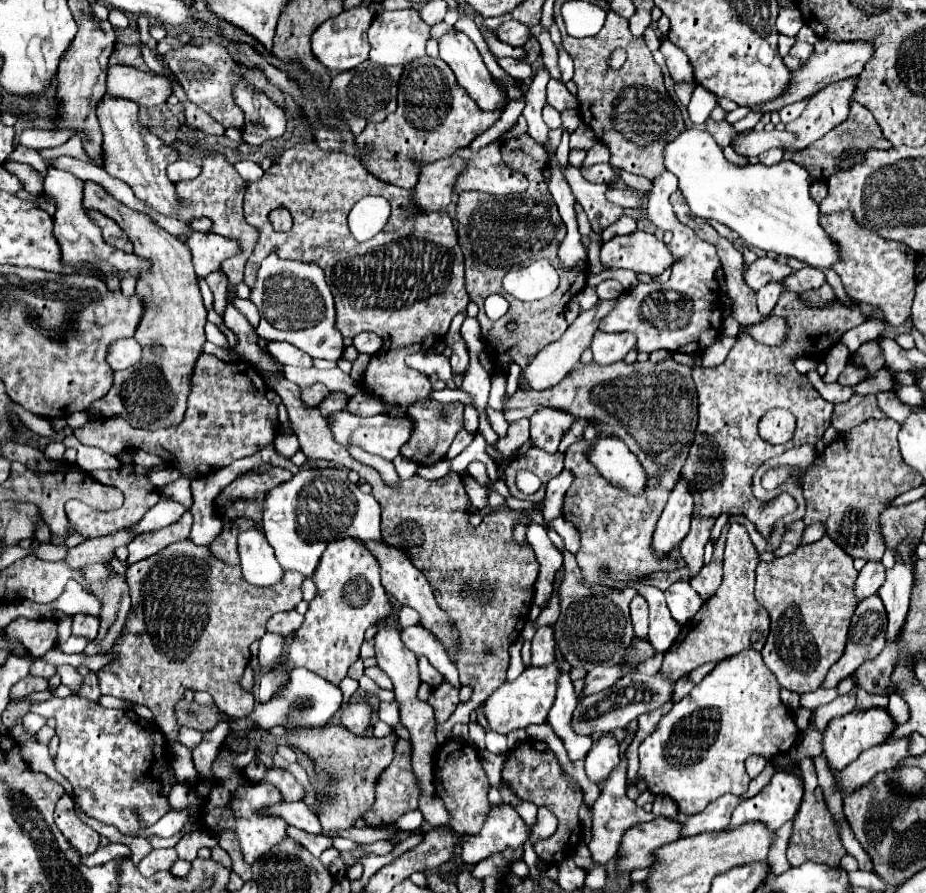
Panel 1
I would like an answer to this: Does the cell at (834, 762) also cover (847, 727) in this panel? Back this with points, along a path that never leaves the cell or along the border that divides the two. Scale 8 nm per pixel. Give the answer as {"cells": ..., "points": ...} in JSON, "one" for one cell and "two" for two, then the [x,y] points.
{"cells":"one","points":[[845,740]]}

